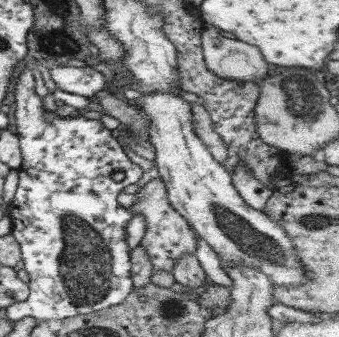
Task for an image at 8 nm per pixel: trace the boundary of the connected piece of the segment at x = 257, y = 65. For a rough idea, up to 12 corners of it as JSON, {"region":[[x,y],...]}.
{"region":[[205,22],[206,64],[220,78],[268,72],[258,46],[224,38]]}

